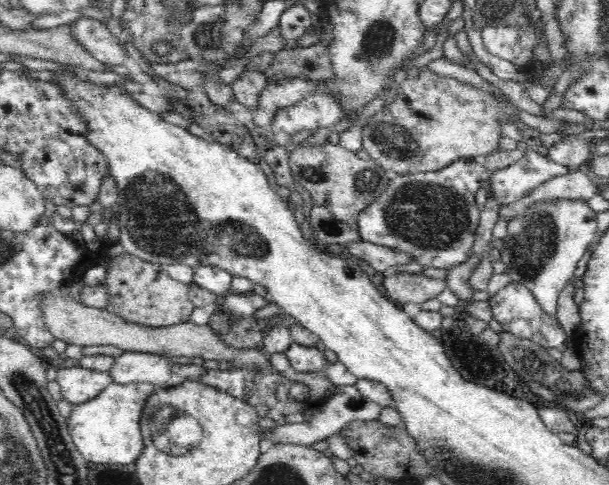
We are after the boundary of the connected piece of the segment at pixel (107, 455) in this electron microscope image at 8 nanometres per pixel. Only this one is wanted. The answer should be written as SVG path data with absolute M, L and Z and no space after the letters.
M135 382L134 384L108 385L91 401L74 405L67 421L71 440L86 462L120 463L130 465L138 459L144 450L142 432L140 432L140 414L146 399L155 393L154 384Z

